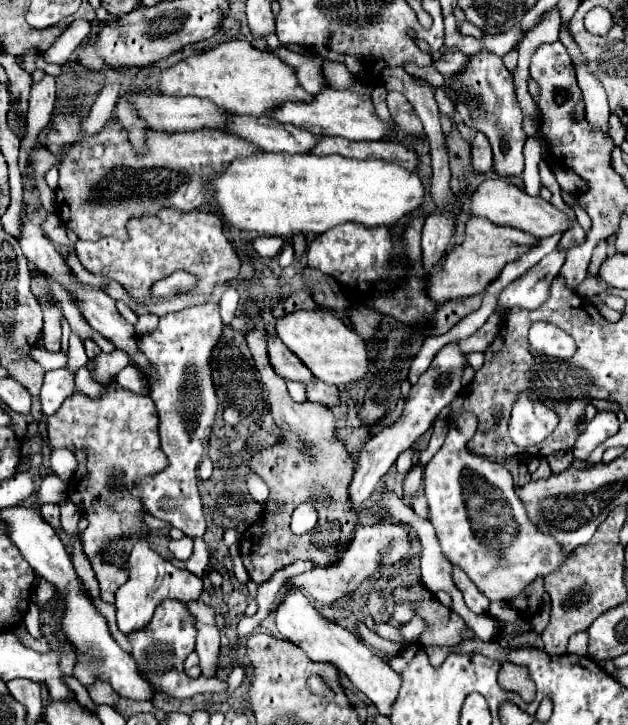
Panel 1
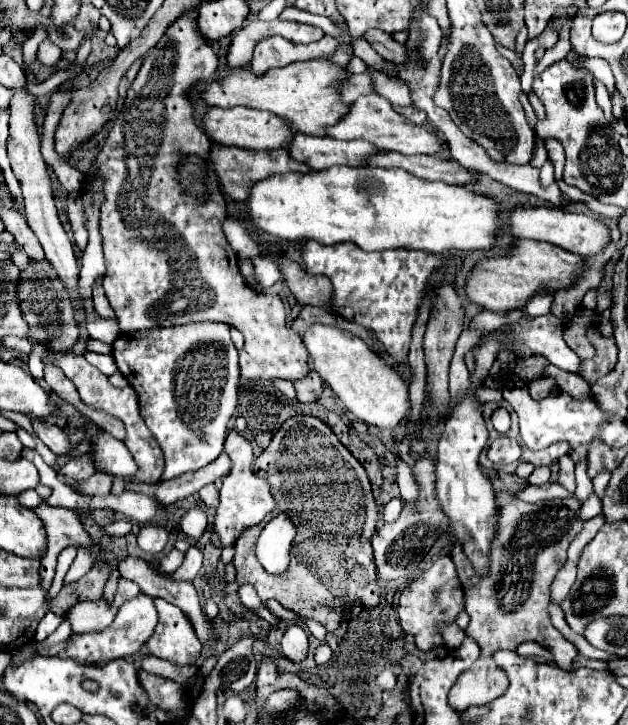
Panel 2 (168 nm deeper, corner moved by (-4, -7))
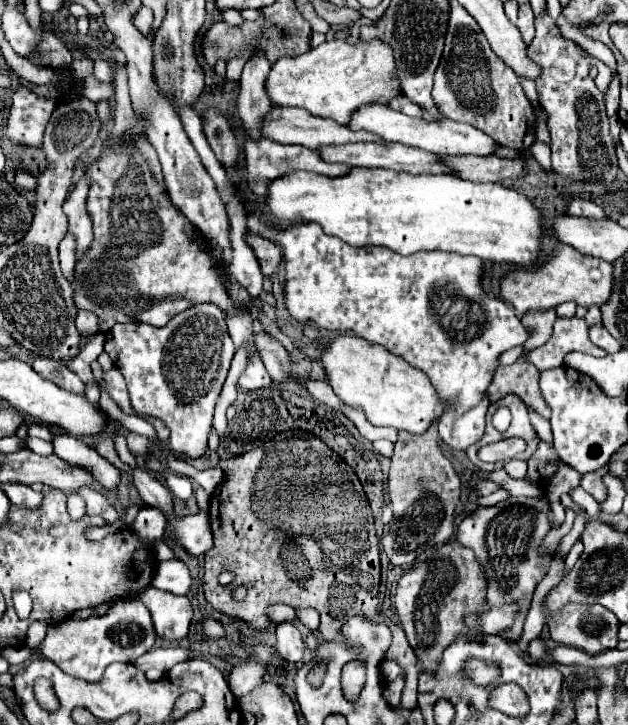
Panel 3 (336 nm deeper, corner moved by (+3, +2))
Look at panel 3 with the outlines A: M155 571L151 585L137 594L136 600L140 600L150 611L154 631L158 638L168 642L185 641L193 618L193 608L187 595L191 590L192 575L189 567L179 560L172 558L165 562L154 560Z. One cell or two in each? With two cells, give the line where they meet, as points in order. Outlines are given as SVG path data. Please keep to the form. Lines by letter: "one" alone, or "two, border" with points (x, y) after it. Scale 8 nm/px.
A: two, border (150, 585), (177, 595), (186, 595)

